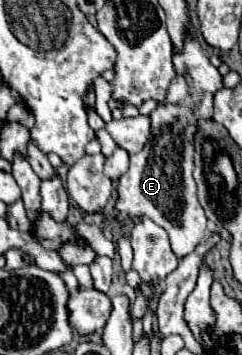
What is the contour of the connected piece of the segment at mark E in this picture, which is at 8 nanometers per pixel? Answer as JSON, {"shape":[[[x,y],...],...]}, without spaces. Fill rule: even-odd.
{"shape":[[[190,25],[186,27],[182,49],[174,47],[172,59],[176,77],[172,79],[164,101],[160,101],[150,113],[150,143],[146,143],[140,153],[130,157],[130,169],[118,181],[114,209],[118,211],[116,219],[120,223],[148,217],[156,225],[164,227],[174,255],[182,259],[194,251],[208,229],[208,219],[198,201],[196,181],[192,177],[194,137],[190,137],[190,115],[194,119],[212,119],[212,97],[222,87],[222,75],[202,53]]]}

